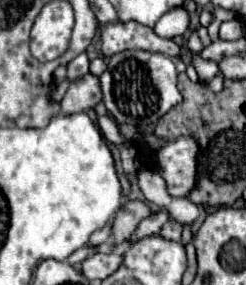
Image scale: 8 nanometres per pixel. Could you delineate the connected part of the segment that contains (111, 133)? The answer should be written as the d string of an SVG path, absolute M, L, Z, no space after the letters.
M98 117L98 125L100 125L100 131L108 143L114 143L116 147L120 147L124 143L124 137L120 135L112 117Z

